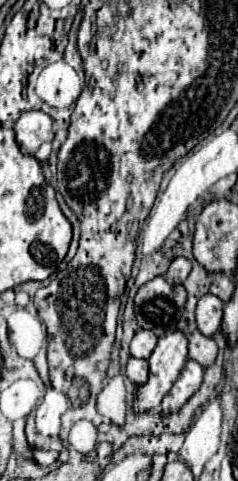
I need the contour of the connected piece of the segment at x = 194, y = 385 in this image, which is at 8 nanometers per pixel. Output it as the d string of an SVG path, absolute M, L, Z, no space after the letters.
M190 359L190 363L184 367L178 381L174 383L172 391L164 397L164 405L160 405L160 413L166 417L180 411L180 407L186 405L186 401L200 389L202 377L204 377L204 369Z

